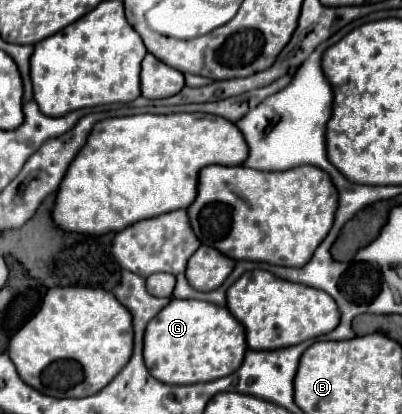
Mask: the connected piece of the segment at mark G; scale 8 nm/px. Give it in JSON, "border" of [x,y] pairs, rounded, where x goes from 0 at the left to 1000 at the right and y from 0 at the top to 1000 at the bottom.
{"border":[[[428,725],[373,773],[358,807],[358,879],[403,928],[542,918],[597,889],[612,855],[602,783],[552,739],[502,725]]]}

